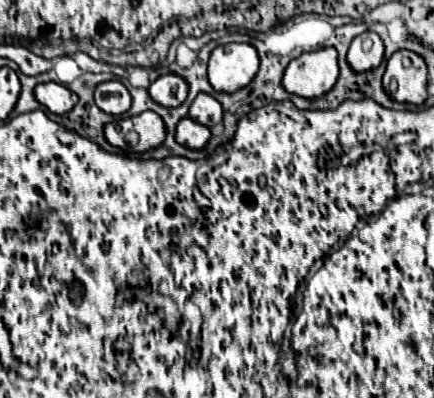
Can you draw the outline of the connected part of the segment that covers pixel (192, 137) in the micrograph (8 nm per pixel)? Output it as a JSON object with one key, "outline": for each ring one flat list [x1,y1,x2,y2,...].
{"outline":[[183,117,177,123,177,131,175,131,175,141,189,147,189,149,201,149,211,137,211,131,207,127,201,127,199,123,191,121,189,117]]}

